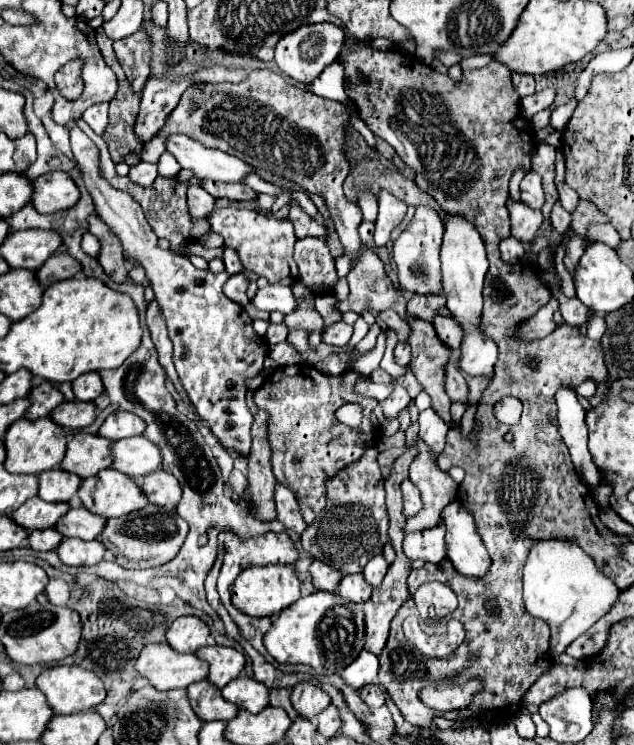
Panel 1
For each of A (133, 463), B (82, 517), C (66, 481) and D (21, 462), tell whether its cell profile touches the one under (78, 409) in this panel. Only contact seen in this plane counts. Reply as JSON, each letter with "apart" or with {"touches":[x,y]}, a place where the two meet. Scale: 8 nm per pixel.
{"A":"apart","B":"apart","C":"apart","D":{"touches":[59,423]}}

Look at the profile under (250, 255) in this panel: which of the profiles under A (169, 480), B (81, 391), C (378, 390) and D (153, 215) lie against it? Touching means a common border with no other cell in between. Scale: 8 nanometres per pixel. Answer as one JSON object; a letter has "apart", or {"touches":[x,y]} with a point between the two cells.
{"A":"apart","B":"apart","C":"apart","D":{"touches":[210,222]}}

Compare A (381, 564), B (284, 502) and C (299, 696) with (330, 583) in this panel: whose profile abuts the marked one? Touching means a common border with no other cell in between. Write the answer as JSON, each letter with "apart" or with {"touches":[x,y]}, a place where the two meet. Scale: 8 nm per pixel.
{"A":"apart","B":"apart","C":"apart"}

